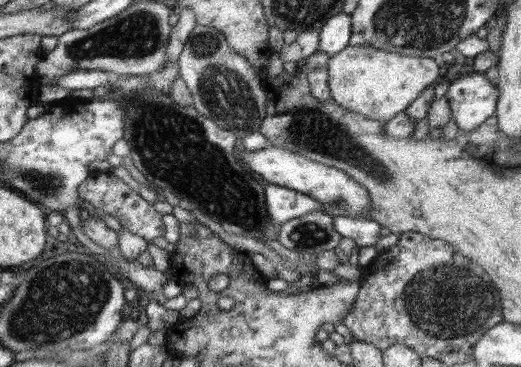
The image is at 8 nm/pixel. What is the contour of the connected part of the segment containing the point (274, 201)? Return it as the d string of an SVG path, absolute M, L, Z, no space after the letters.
M268 183L267 207L272 223L278 226L310 212L325 212L325 208L310 195L272 183Z

